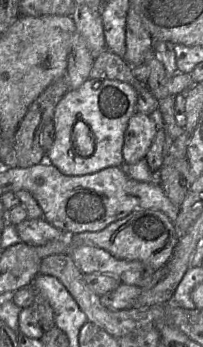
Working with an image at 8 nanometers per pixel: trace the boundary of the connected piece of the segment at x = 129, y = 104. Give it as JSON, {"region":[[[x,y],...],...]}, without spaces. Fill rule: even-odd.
{"region":[[[87,79],[78,89],[69,90],[56,105],[53,117],[55,137],[53,145],[45,152],[46,160],[69,176],[93,174],[108,167],[121,167],[124,163],[122,149],[124,134],[129,119],[137,112],[137,92],[128,83],[110,79]],[[78,121],[88,124],[95,140],[80,139],[79,130],[74,135],[73,128]]]}

